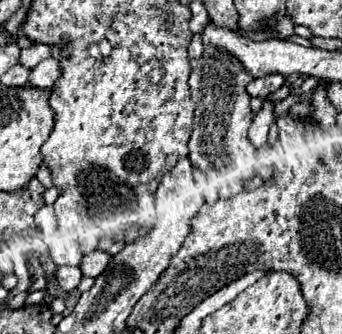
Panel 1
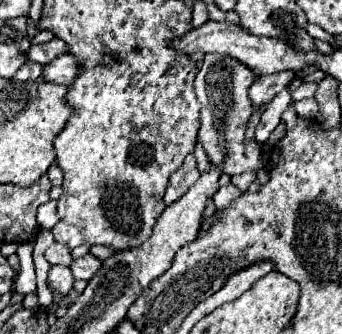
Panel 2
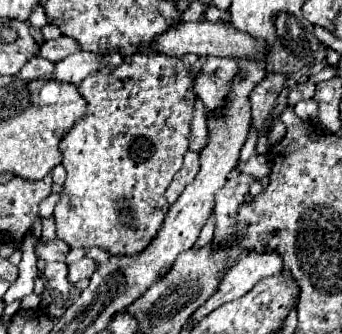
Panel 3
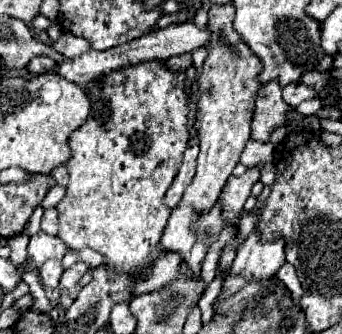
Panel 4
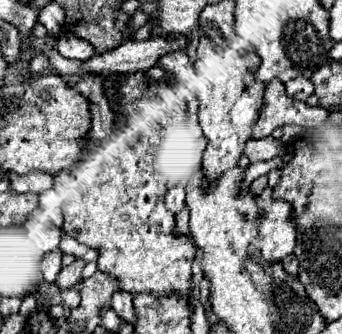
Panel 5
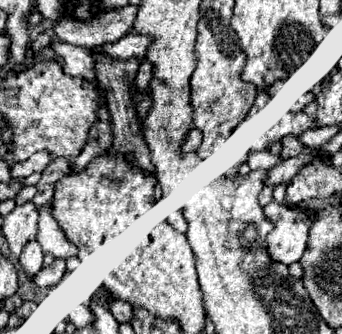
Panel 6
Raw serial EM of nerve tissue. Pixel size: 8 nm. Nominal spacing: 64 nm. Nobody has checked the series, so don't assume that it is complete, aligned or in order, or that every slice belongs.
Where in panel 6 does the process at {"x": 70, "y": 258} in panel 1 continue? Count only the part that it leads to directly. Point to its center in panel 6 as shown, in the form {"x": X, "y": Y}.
{"x": 21, "y": 226}

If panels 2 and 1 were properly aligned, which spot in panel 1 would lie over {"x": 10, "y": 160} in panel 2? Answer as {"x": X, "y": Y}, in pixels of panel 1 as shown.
{"x": 4, "y": 162}

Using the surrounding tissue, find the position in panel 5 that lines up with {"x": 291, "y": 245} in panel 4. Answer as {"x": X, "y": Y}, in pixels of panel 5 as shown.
{"x": 295, "y": 240}

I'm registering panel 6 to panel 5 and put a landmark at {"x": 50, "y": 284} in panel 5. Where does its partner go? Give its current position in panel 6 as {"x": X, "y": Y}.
{"x": 36, "y": 280}

